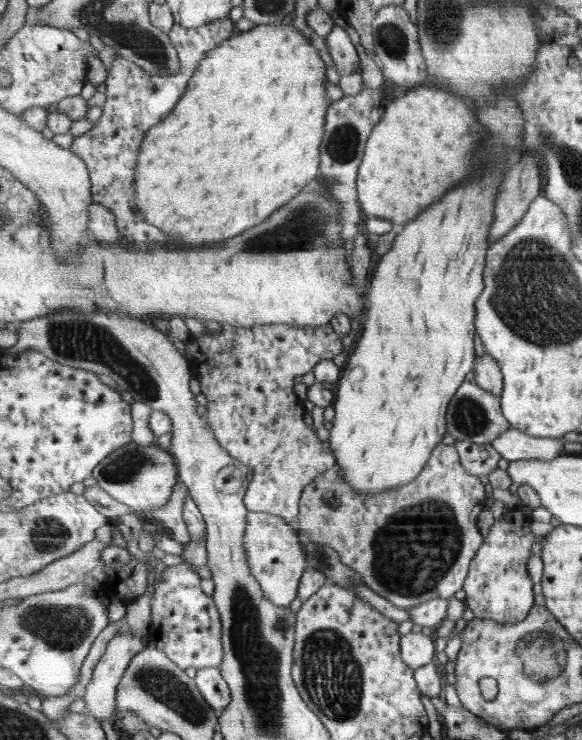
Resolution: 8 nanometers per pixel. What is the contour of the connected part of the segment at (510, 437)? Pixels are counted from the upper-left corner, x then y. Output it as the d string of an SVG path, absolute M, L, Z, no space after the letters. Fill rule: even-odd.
M513 426L503 432L492 446L508 461L523 459L553 460L563 456L564 441L561 439L529 436Z

